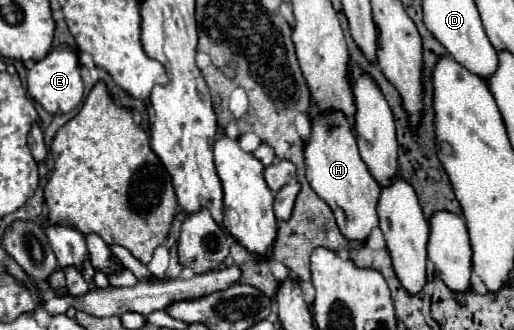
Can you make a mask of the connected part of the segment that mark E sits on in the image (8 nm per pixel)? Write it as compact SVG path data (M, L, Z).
M61 44L53 48L43 60L35 62L27 72L27 92L49 114L67 114L83 100L83 81L77 50Z

